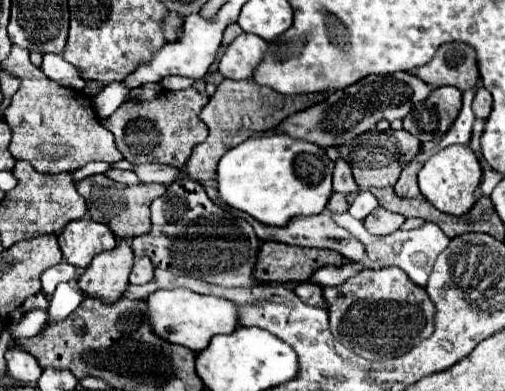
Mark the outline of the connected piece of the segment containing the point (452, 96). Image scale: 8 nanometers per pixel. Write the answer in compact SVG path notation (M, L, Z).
M441 86L435 88L429 98L425 98L425 102L413 106L413 110L403 120L403 128L421 142L429 142L449 130L449 126L459 116L459 110L461 92L457 88Z

